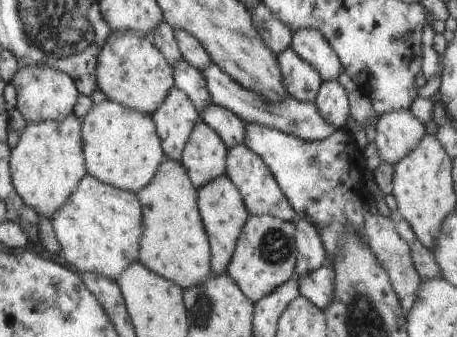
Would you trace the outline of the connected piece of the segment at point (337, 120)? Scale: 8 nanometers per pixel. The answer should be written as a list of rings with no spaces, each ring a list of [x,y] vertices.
[[[339,81],[321,83],[315,104],[318,107],[318,113],[329,121],[334,129],[347,129],[350,104],[346,89],[340,85]]]

